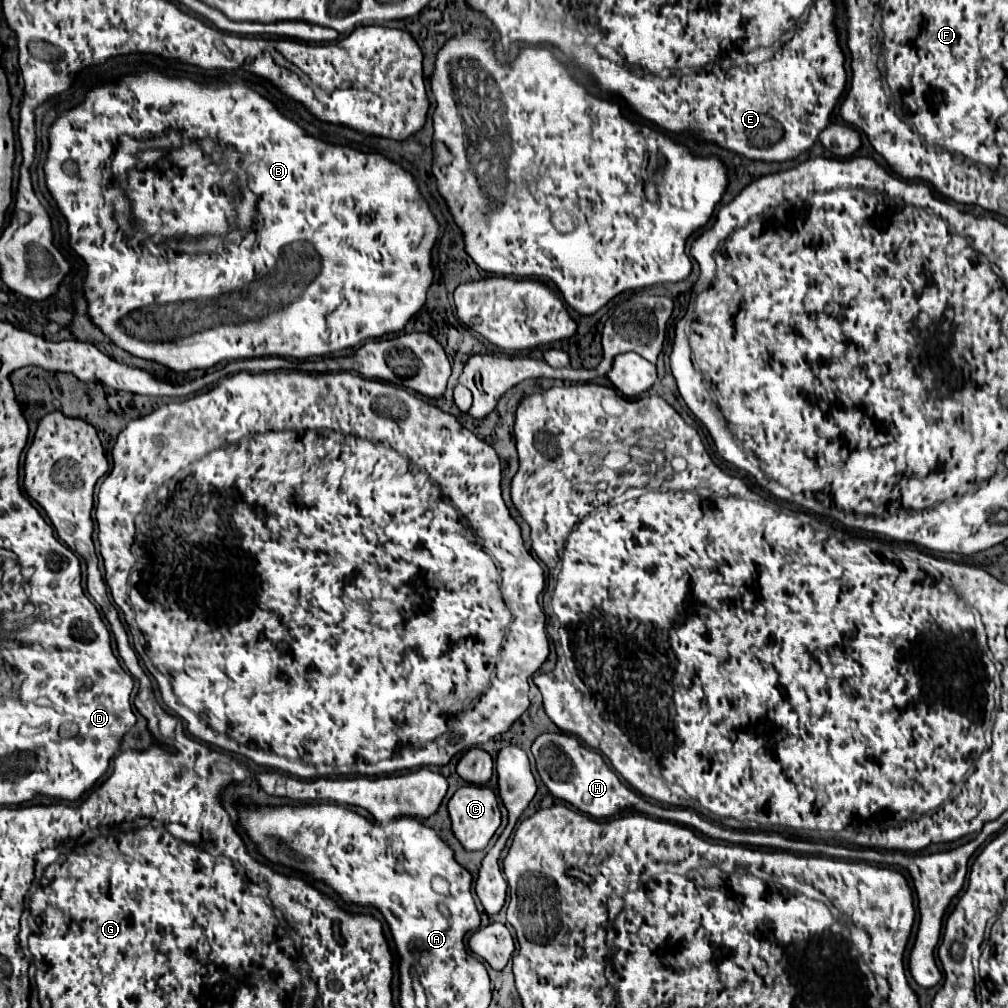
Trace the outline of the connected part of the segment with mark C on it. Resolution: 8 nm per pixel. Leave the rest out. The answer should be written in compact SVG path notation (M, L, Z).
M462 786L452 796L450 804L450 818L452 818L452 832L462 842L466 850L484 850L496 830L502 824L502 814L498 808L498 796L490 786Z

